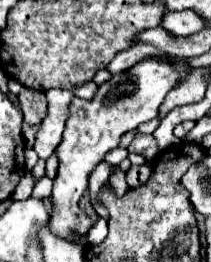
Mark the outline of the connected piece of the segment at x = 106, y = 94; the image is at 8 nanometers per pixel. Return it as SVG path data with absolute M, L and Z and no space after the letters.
M144 59L136 67L128 69L126 73L114 75L106 83L106 87L100 85L96 95L90 101L74 97L70 105L70 117L66 121L66 129L62 135L62 143L56 149L58 175L54 179L54 189L52 189L54 209L52 209L52 219L50 219L50 229L56 237L74 241L76 237L82 237L90 231L90 227L96 221L80 207L80 199L84 197L88 189L90 173L100 161L104 161L104 155L110 149L118 147L120 137L126 131L132 131L140 123L150 121L158 115L158 109L166 93L180 81L180 77L186 77L190 71L192 69L176 71L170 61Z

